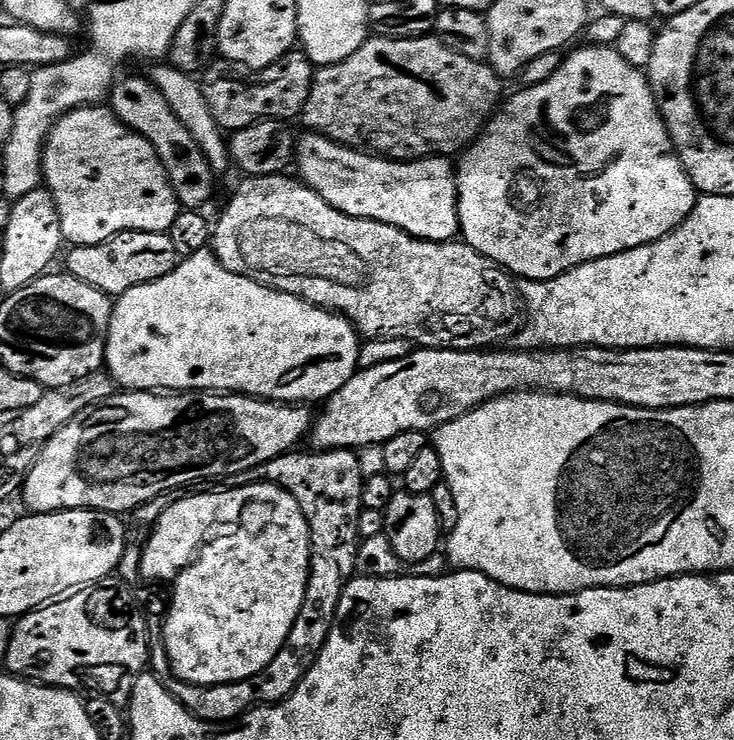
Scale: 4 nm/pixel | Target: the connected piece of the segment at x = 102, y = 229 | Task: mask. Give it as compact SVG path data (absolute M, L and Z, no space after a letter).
M100 107L73 108L57 120L44 143L42 180L54 198L64 240L72 246L94 246L123 232L167 232L182 205L154 146L121 124L111 107Z

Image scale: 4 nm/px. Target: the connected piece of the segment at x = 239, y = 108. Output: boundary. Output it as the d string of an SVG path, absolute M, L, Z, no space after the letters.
M293 50L286 53L280 59L279 64L271 64L257 72L252 71L250 68L242 68L227 62L213 62L202 73L202 89L206 105L209 106L214 122L217 123L219 129L231 134L251 124L257 124L259 120L292 122L295 116L297 119L303 113L306 106L306 98L310 98L313 75L314 65L312 61L304 55L303 51Z

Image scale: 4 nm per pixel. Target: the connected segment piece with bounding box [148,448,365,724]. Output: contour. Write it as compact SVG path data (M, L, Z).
M334 448L331 450L307 450L300 452L293 450L287 452L285 456L274 458L262 466L254 466L245 472L239 472L233 476L221 476L219 480L195 480L185 484L182 492L185 496L197 496L198 494L214 494L224 490L234 490L242 486L250 486L254 482L267 482L276 484L282 490L286 490L298 502L302 514L308 523L310 530L310 542L312 543L312 565L308 575L308 585L306 586L306 598L302 602L302 610L298 610L298 618L290 630L290 638L274 654L274 662L266 666L254 678L234 682L233 684L191 684L185 680L180 680L172 672L168 664L168 655L163 650L152 650L148 654L148 664L150 674L162 682L162 686L174 697L181 706L190 714L194 714L196 719L204 720L207 724L227 724L240 719L244 713L257 706L267 706L269 704L279 704L282 700L287 700L288 695L306 678L306 674L314 666L314 662L322 654L322 646L326 646L326 638L330 638L330 630L336 624L336 615L340 599L344 593L344 587L349 580L353 579L356 572L356 549L360 546L361 537L359 534L359 516L364 508L362 502L362 486L365 477L360 475L360 457L355 451L346 448Z

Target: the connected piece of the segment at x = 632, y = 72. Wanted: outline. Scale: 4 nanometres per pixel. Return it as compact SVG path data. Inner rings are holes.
M583 46L577 52L569 51L566 59L561 63L558 71L550 77L546 82L528 86L528 96L523 96L520 91L513 95L513 100L508 105L505 103L488 121L483 132L480 133L478 139L459 157L458 163L455 165L456 174L456 209L458 210L458 218L460 219L459 235L462 237L463 243L470 245L478 254L482 254L487 260L493 260L495 264L500 265L505 272L520 280L549 280L550 278L558 278L564 272L574 270L578 266L582 266L586 262L594 262L598 258L606 258L614 254L622 254L626 250L634 250L638 246L646 246L650 242L654 242L658 238L662 238L666 234L670 234L683 222L688 215L694 210L698 199L696 188L692 185L692 179L686 174L686 170L682 166L680 157L676 154L676 149L672 147L672 139L668 137L668 127L664 125L664 117L660 115L660 105L656 102L656 95L652 93L652 86L648 82L647 75L641 69L630 66L622 57L618 55L615 47L612 46Z

